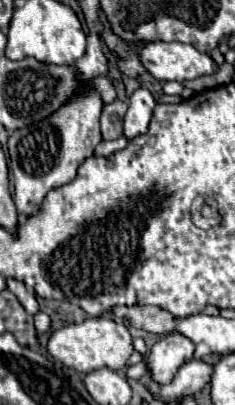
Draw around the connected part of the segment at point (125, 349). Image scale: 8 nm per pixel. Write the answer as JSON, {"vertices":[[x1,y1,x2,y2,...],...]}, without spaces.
{"vertices":[[93,317,93,319,85,319,83,323,71,323,57,329,51,335,47,349,57,361,81,373,91,373,101,367,119,371,127,365,127,359,135,351,129,329,123,323,117,323,109,317]]}

